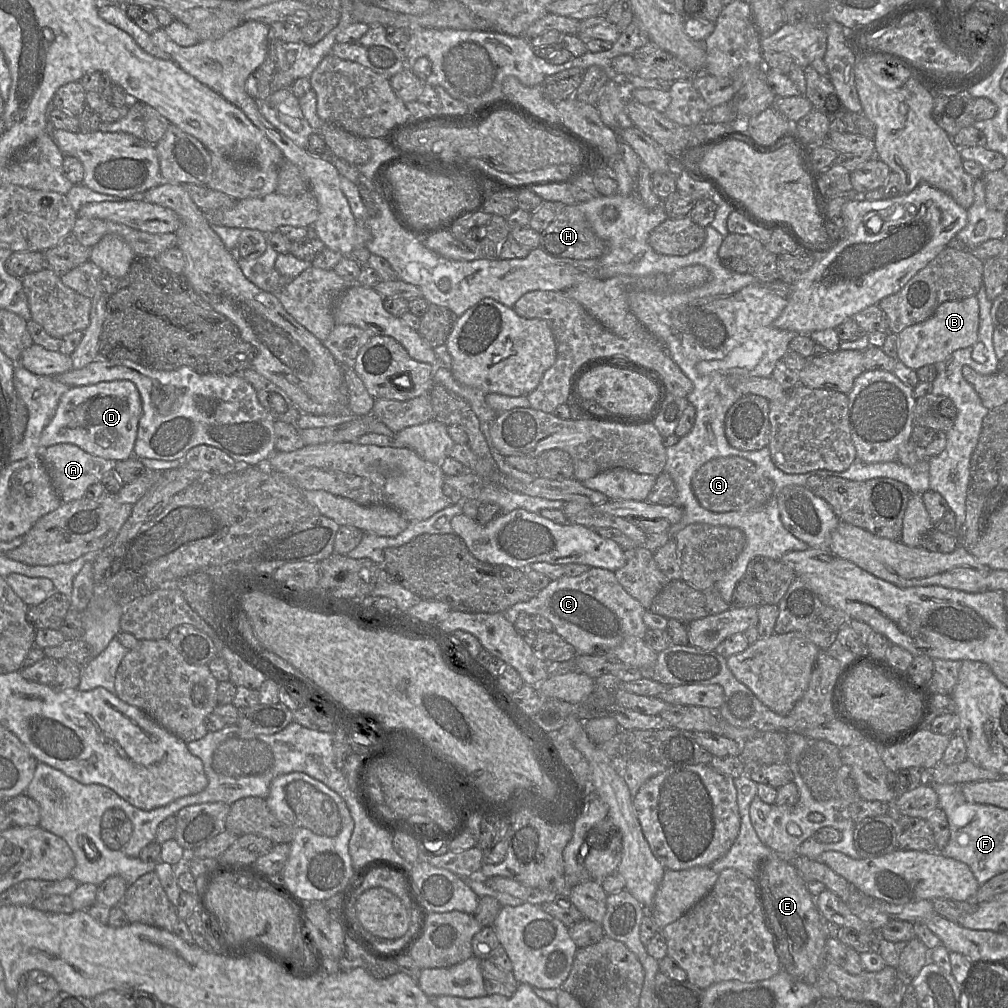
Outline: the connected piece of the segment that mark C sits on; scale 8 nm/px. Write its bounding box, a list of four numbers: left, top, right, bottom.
[504,568,648,661]

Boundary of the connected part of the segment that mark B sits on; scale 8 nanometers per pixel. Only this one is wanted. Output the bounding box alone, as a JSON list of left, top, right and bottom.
[897,296,979,371]

